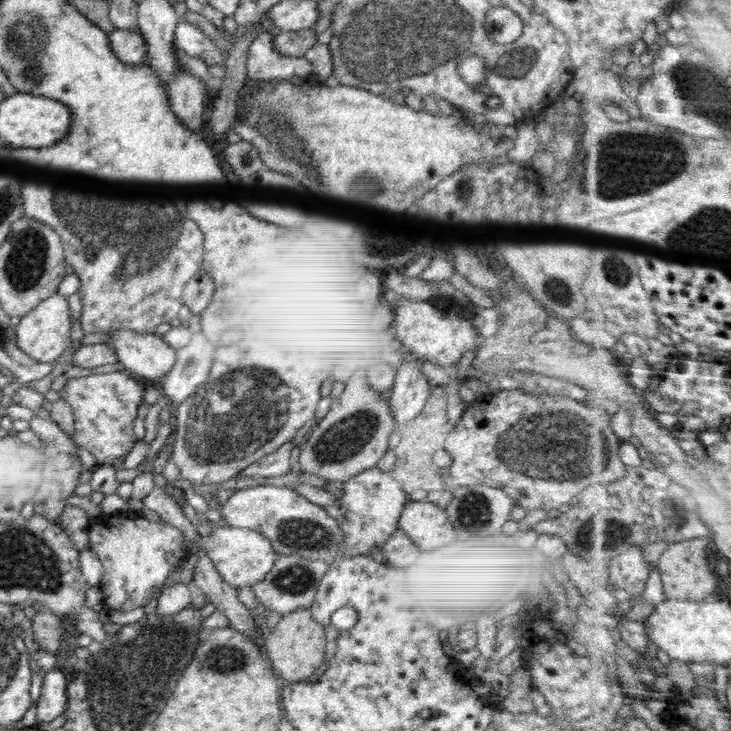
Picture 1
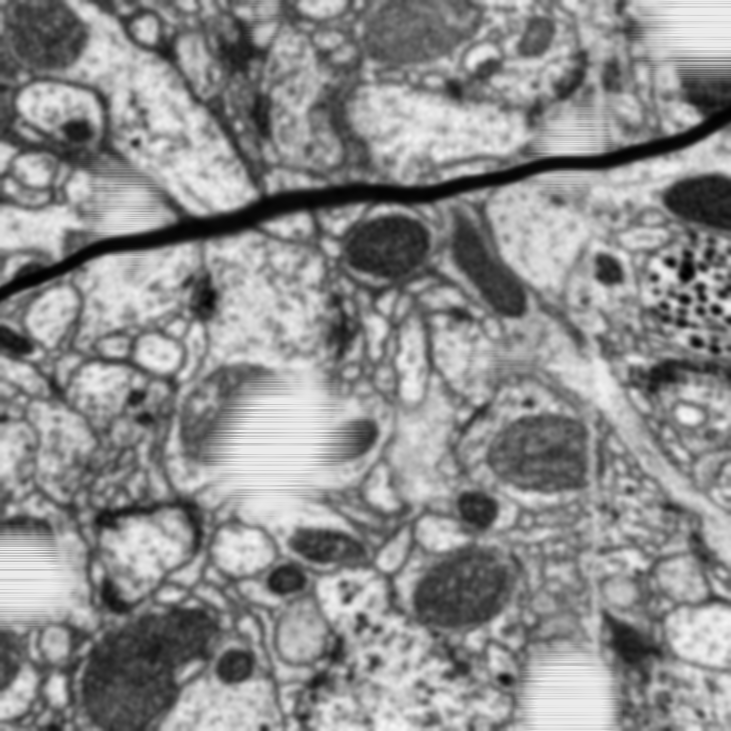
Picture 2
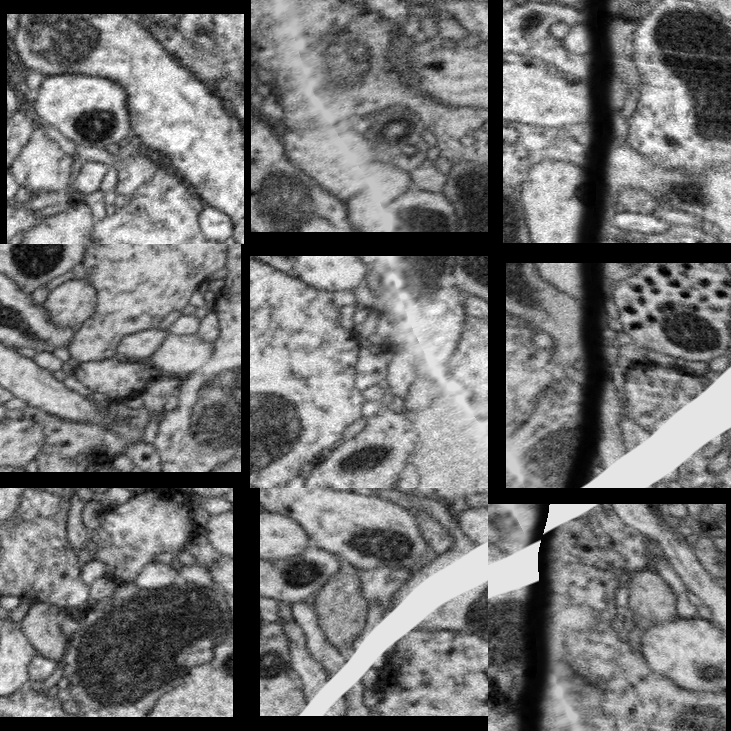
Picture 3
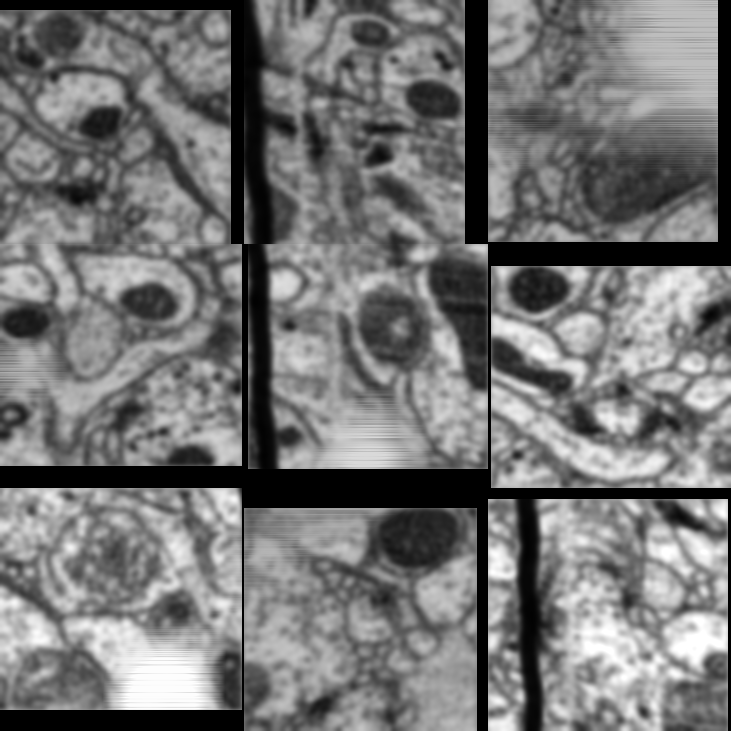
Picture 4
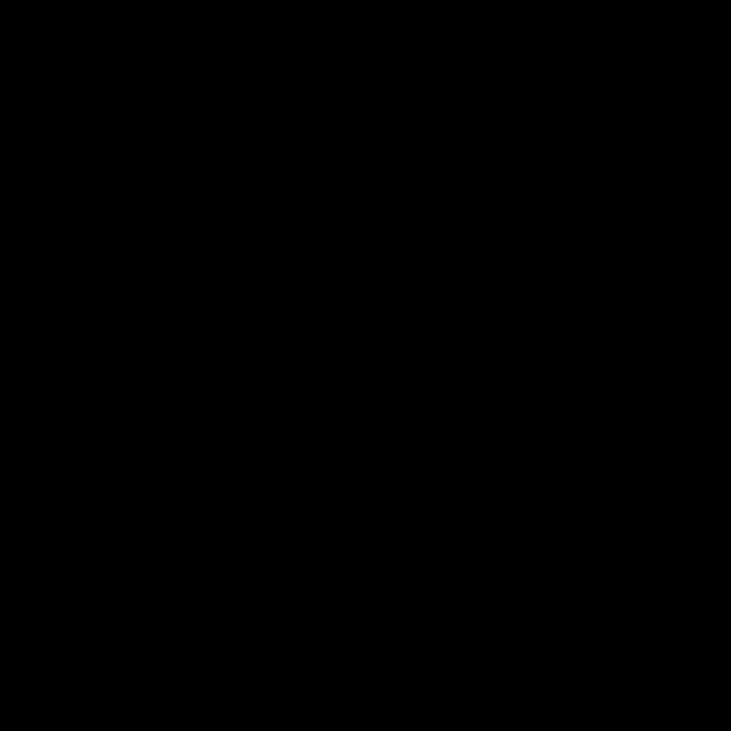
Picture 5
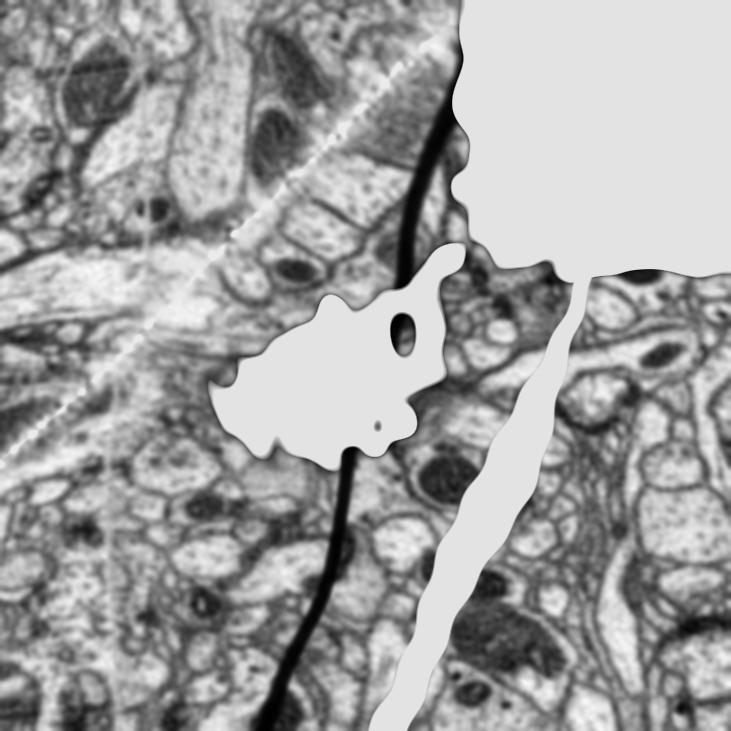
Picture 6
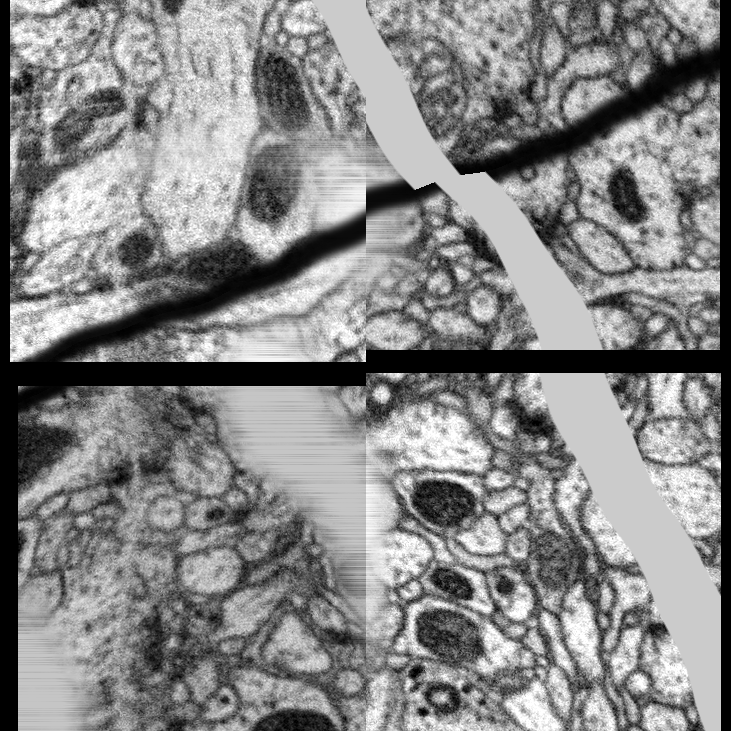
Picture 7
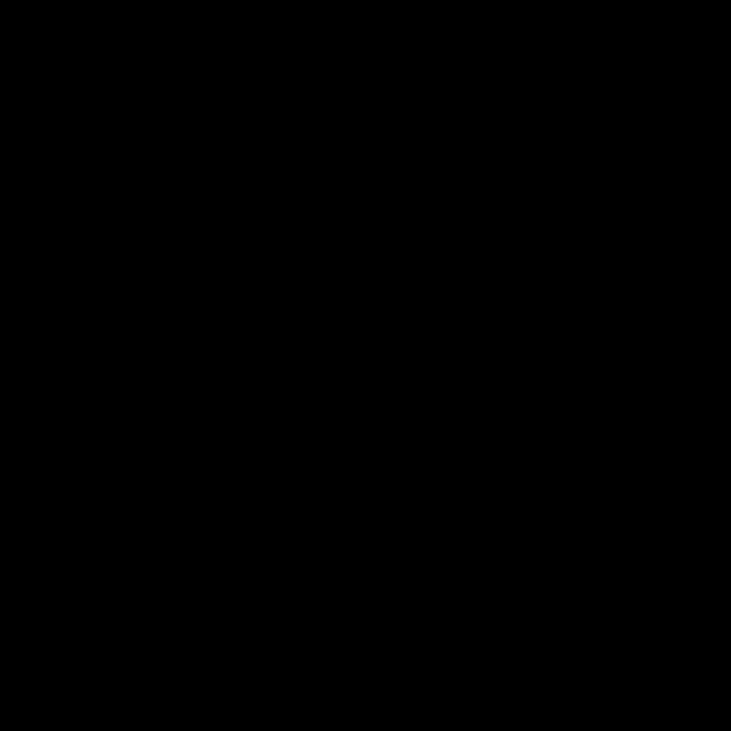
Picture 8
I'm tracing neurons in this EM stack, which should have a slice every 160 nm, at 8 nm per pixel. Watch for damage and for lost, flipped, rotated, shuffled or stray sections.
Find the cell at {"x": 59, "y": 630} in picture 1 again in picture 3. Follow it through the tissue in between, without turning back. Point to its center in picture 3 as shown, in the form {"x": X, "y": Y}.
{"x": 42, "y": 628}

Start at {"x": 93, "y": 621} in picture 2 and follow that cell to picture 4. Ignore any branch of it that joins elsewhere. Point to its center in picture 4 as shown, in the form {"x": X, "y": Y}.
{"x": 525, "y": 98}

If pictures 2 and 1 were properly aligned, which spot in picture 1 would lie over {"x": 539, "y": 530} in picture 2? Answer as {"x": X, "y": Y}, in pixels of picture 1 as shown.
{"x": 543, "y": 522}

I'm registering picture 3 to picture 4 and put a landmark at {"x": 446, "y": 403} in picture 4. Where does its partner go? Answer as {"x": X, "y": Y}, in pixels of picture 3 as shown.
{"x": 673, "y": 153}

